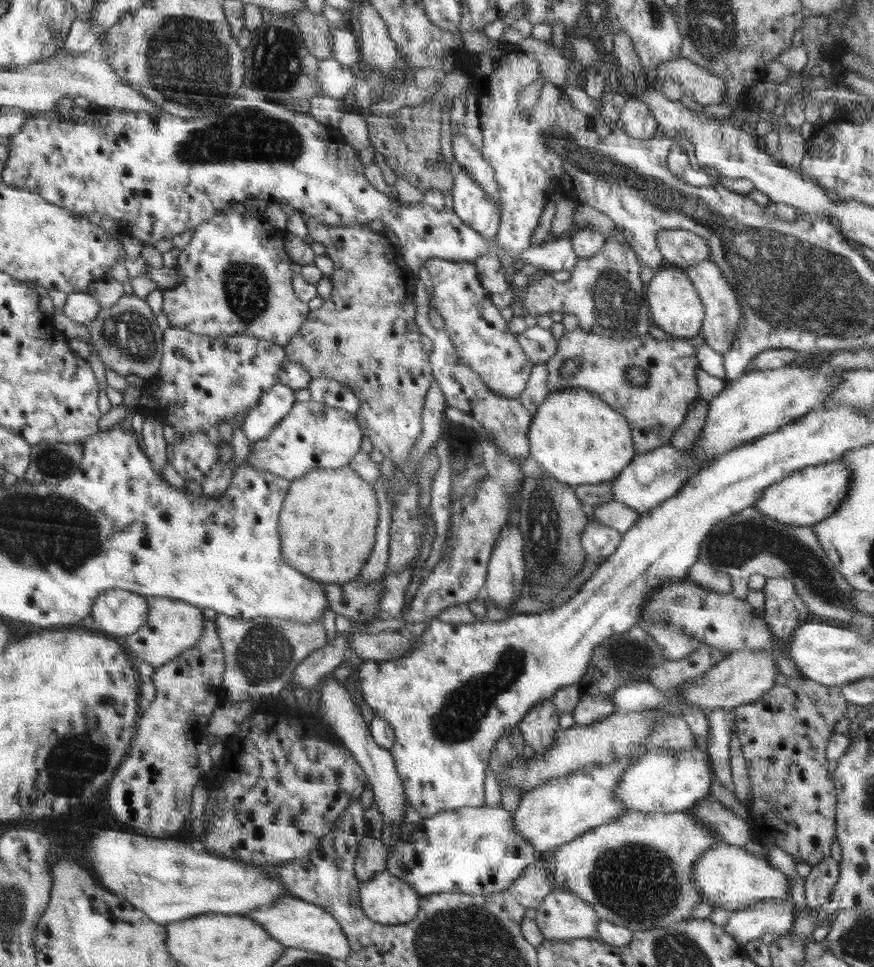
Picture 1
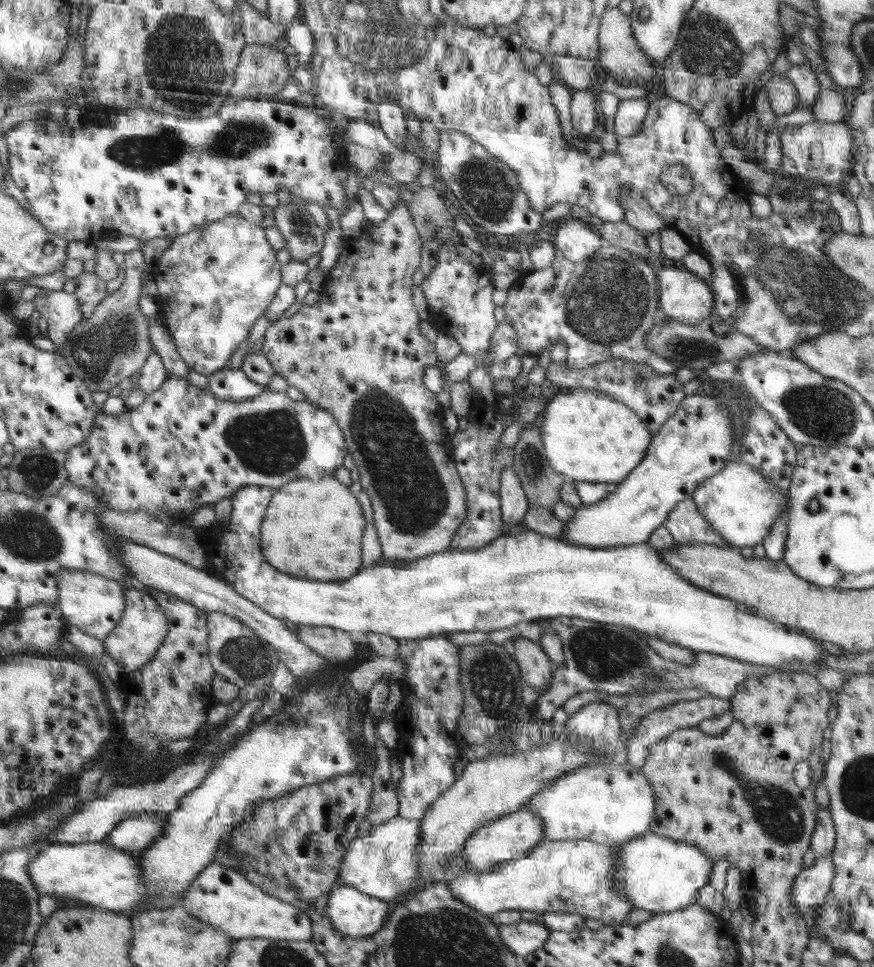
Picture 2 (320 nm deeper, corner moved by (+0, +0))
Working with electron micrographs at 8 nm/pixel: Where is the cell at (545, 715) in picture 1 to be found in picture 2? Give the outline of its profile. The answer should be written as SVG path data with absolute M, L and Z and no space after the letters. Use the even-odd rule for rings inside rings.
M522 636L512 638L507 646L512 649L513 659L517 663L524 681L530 687L544 690L543 694L546 694L548 686L544 685L552 676L548 656L532 640L522 638Z

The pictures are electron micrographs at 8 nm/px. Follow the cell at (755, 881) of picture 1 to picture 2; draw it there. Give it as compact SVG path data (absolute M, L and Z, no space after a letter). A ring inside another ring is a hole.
M651 830L631 841L625 841L616 859L617 871L611 878L615 880L615 884L621 886L621 894L625 894L634 907L652 911L654 914L670 913L695 905L699 896L698 890L708 882L708 877L715 863L703 850L700 850L700 847L654 834Z

